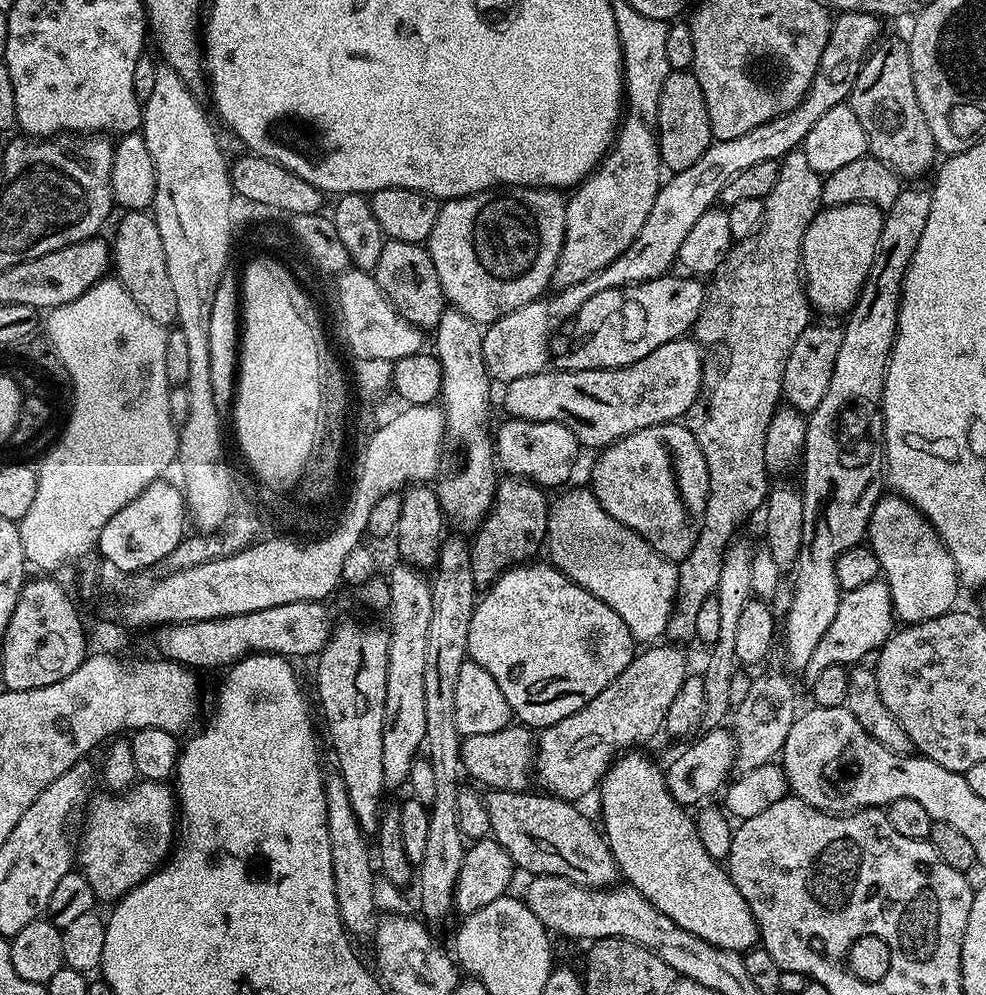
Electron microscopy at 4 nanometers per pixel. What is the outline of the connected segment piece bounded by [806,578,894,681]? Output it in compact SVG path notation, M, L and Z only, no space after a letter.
M877 578L858 586L854 590L843 593L838 602L838 612L834 614L834 622L826 629L826 634L818 642L814 654L810 654L810 662L806 669L809 681L818 678L826 666L842 664L855 665L863 656L871 657L880 649L894 631L894 613L890 590L883 579Z

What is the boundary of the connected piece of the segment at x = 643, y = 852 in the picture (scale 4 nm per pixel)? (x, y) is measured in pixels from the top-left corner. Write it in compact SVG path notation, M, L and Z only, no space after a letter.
M629 750L613 760L598 785L600 812L604 815L602 832L619 875L662 910L670 922L690 930L710 946L741 954L757 947L754 914L746 906L746 898L738 894L738 886L721 863L706 854L695 819L687 816L685 805L669 794L662 768L640 752Z

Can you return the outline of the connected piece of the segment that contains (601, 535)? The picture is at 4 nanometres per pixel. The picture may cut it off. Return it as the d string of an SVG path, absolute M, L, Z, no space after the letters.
M587 487L576 488L554 500L548 513L547 552L552 567L557 568L572 583L594 594L594 598L606 602L606 606L610 606L614 614L626 622L633 641L656 642L667 633L672 605L676 602L677 565L666 559L661 552L655 552L637 532L622 526L622 522L606 514L606 510L601 508Z

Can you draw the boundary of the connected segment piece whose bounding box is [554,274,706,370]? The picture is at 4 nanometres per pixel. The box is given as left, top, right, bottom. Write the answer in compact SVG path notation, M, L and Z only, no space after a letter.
M684 274L672 275L645 280L642 286L608 288L592 298L592 304L612 304L612 313L604 320L607 327L599 329L582 354L554 360L554 364L572 364L572 370L624 368L646 358L646 354L658 350L658 346L666 342L687 337L696 327L706 288L699 279Z

